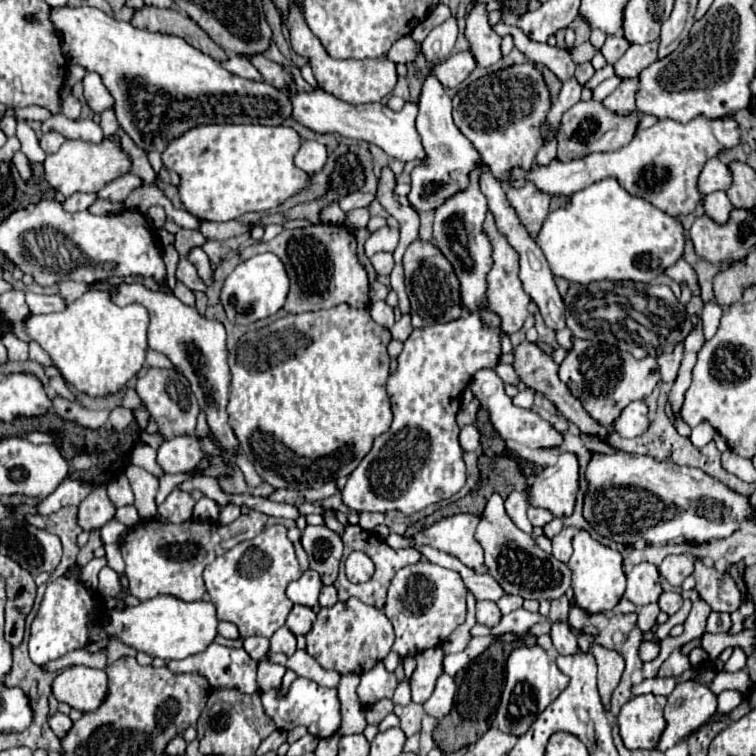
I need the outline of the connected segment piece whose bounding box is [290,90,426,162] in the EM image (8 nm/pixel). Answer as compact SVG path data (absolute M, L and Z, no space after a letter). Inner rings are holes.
M322 90L314 92L290 92L290 100L294 104L292 118L302 122L314 132L336 132L346 138L354 140L366 140L370 144L380 146L388 156L400 160L400 162L410 162L410 160L426 160L426 152L422 148L422 138L414 126L418 106L406 102L400 112L392 112L384 104L346 104Z

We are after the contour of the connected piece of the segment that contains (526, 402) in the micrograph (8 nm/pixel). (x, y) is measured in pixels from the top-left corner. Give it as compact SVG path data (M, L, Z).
M527 388L519 392L518 396L514 396L512 400L514 400L514 406L518 406L518 408L530 408L534 403L534 392Z

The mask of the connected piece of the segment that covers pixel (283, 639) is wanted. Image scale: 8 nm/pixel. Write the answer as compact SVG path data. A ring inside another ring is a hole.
M286 626L278 628L270 638L270 652L284 652L286 656L292 656L296 652L296 636Z

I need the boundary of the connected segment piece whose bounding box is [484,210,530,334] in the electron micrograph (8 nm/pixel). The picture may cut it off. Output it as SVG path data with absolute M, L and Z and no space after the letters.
M486 212L486 220L484 220L484 234L490 240L492 246L492 268L486 274L486 282L488 282L488 290L486 290L486 308L490 312L494 312L496 316L500 316L502 320L502 330L506 334L514 334L522 328L526 316L528 316L528 304L530 304L530 296L524 292L522 282L518 278L518 254L514 252L514 248L508 244L506 236L502 232L498 232L496 222L492 212Z

